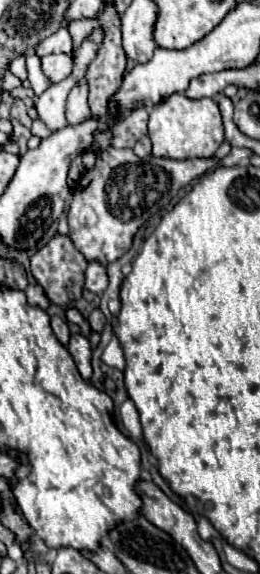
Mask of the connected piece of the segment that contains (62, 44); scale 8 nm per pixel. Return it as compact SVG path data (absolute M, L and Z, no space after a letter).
M61 27L55 35L51 35L49 39L45 39L41 45L36 48L36 54L42 58L43 55L49 55L51 53L65 53L69 54L73 46L71 44L71 37L67 33L65 27Z

